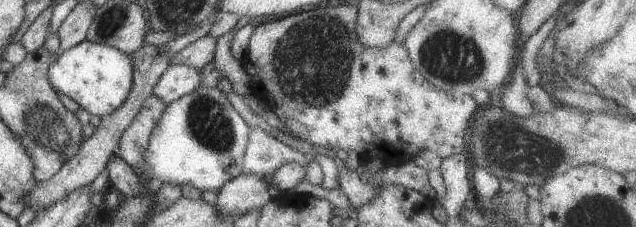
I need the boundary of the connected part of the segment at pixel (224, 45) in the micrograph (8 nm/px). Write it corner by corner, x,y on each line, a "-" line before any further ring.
235,29
218,38
218,43
212,61
214,68
233,85
233,90
239,96
251,95
249,75
244,71
242,63
230,49
235,36

